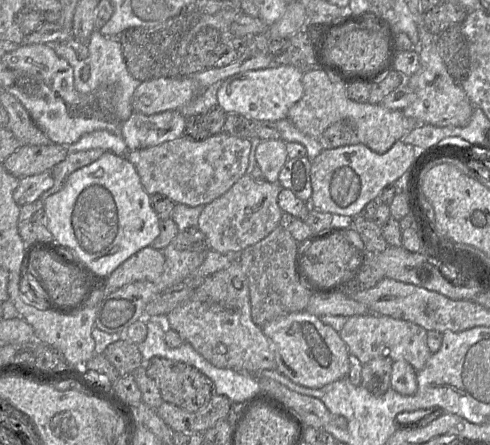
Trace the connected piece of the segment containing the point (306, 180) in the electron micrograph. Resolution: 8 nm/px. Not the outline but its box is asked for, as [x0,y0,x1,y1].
[278,155,312,202]

